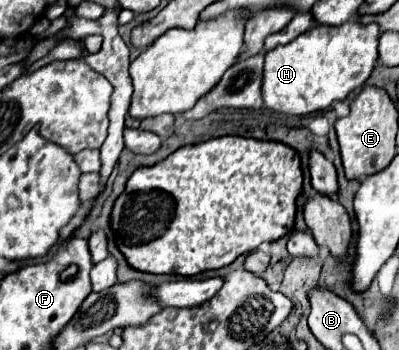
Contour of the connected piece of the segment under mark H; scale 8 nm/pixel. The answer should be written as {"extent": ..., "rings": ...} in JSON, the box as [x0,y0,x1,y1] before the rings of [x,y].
{"extent":[263,20,381,116],"rings":[[[351,20],[341,26],[313,26],[311,30],[297,36],[293,42],[267,52],[265,74],[263,74],[265,108],[291,116],[305,116],[329,108],[335,100],[345,100],[351,90],[365,84],[365,80],[371,76],[379,58],[379,50],[377,50],[379,36],[381,30],[377,24],[357,24],[355,20]]]}

